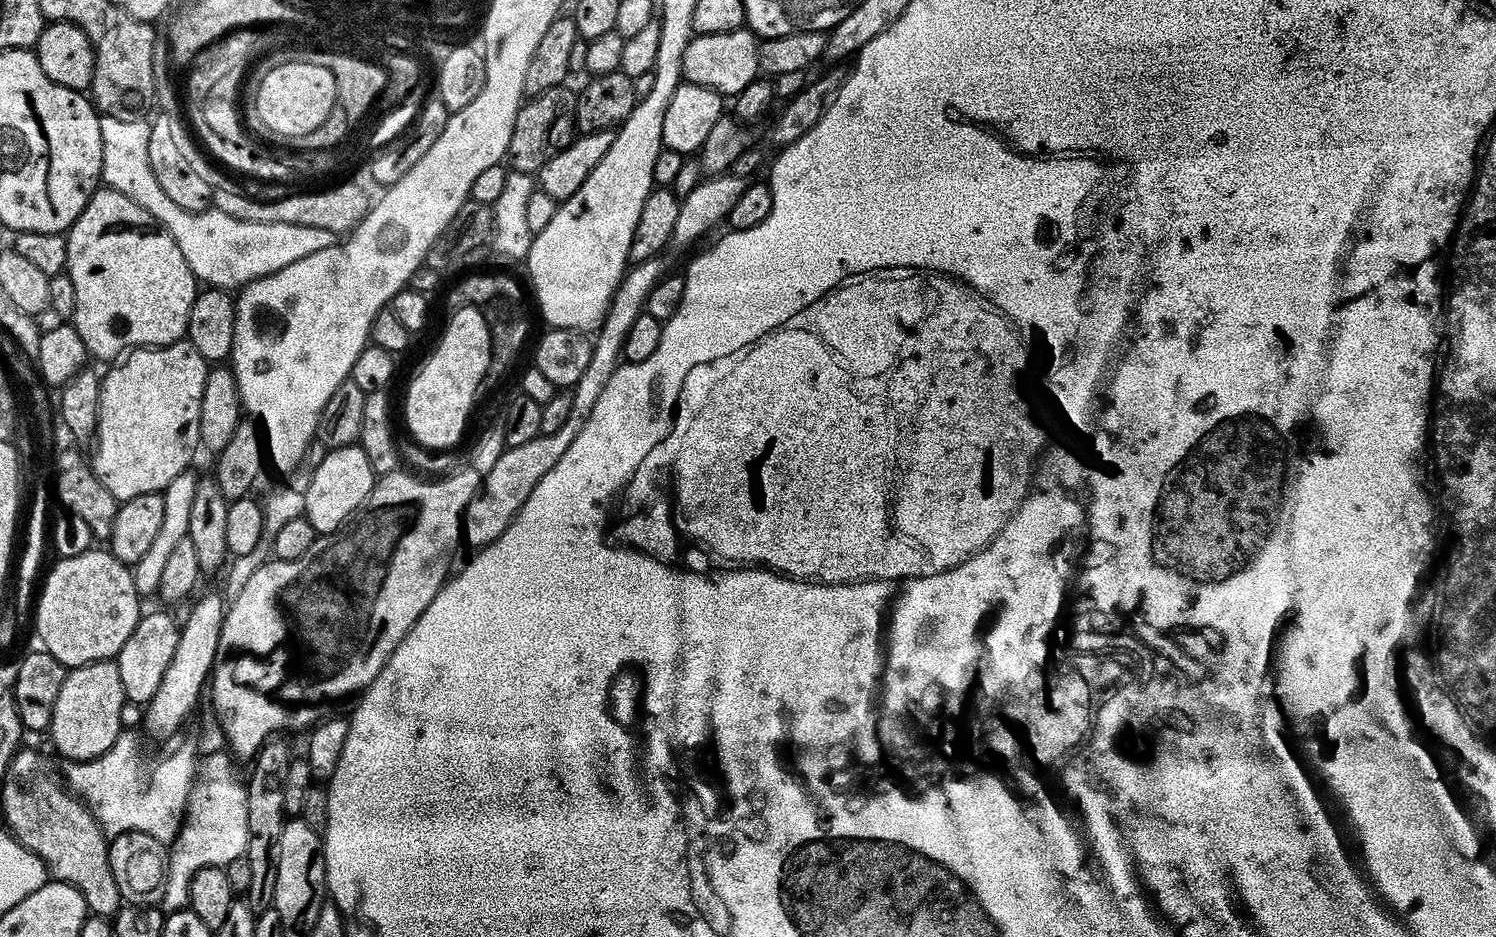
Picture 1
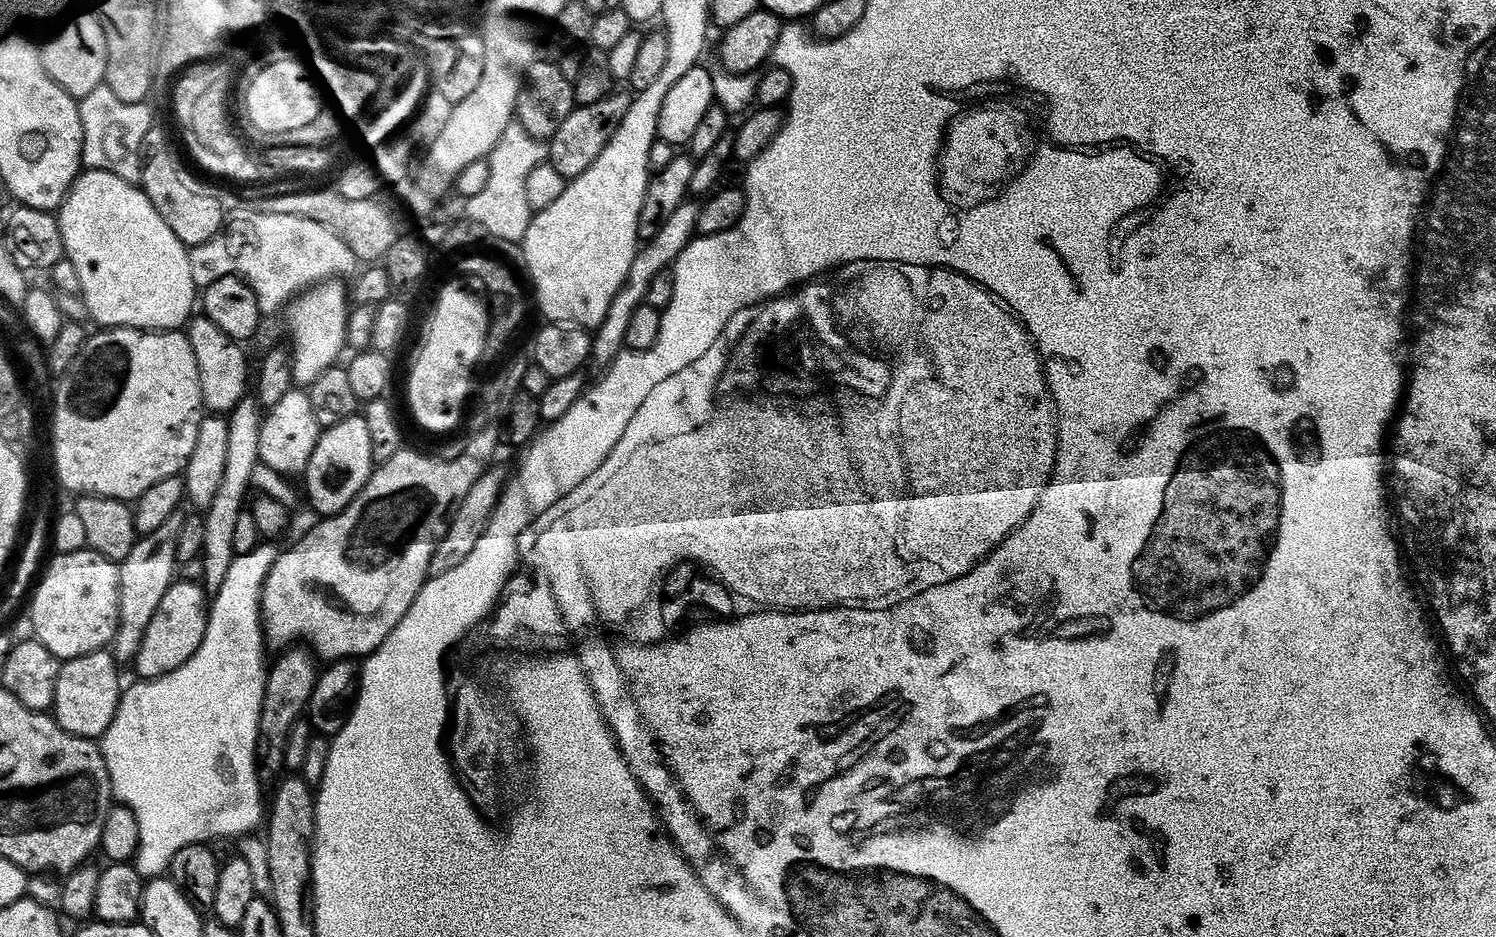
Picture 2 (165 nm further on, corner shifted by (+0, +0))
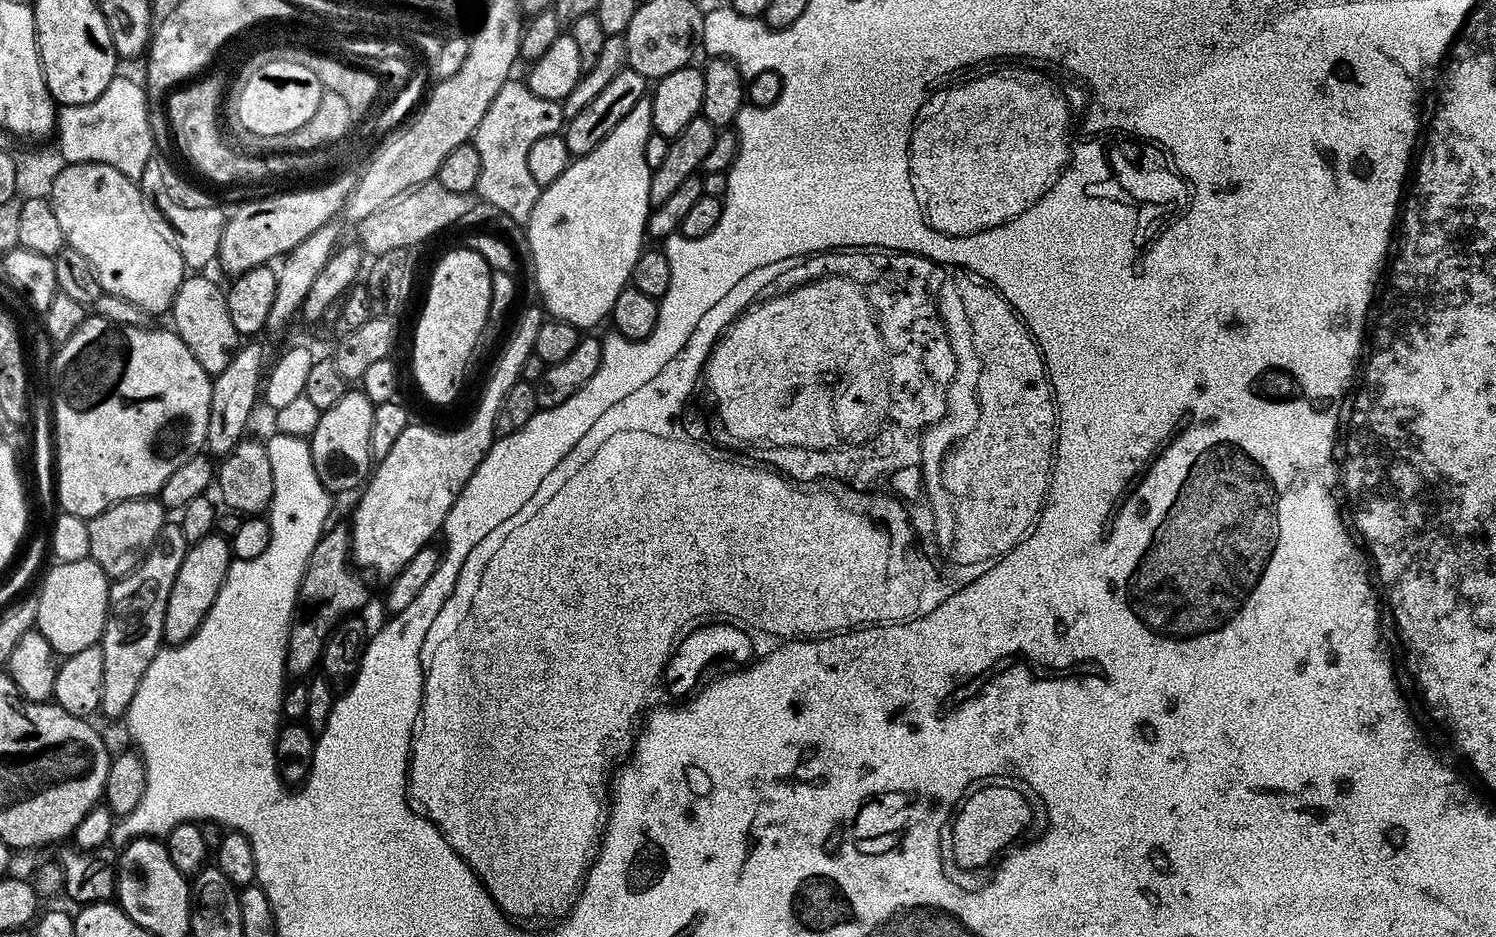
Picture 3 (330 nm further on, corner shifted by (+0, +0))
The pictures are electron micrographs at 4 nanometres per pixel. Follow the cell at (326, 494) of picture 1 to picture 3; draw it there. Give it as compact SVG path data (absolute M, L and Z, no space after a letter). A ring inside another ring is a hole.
M348 390L345 391L342 398L338 398L338 402L334 402L334 406L330 406L330 410L320 413L317 428L310 435L310 447L312 450L314 470L318 474L322 486L330 494L348 492L351 488L356 487L356 489L359 489L370 475L370 469L374 464L372 455L370 454L370 426L372 425L373 407L363 392L359 390L353 390L353 392L352 390Z

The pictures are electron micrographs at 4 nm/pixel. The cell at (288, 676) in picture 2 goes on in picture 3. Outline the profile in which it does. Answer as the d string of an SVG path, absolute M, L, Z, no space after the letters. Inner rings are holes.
M329 527L306 562L306 570L298 586L296 605L292 611L292 624L288 628L288 653L284 663L289 677L307 677L313 671L311 668L320 664L324 643L328 641L333 628L341 620L360 610L356 608L362 607L368 600L368 584L354 567L350 559L351 551L349 529Z

